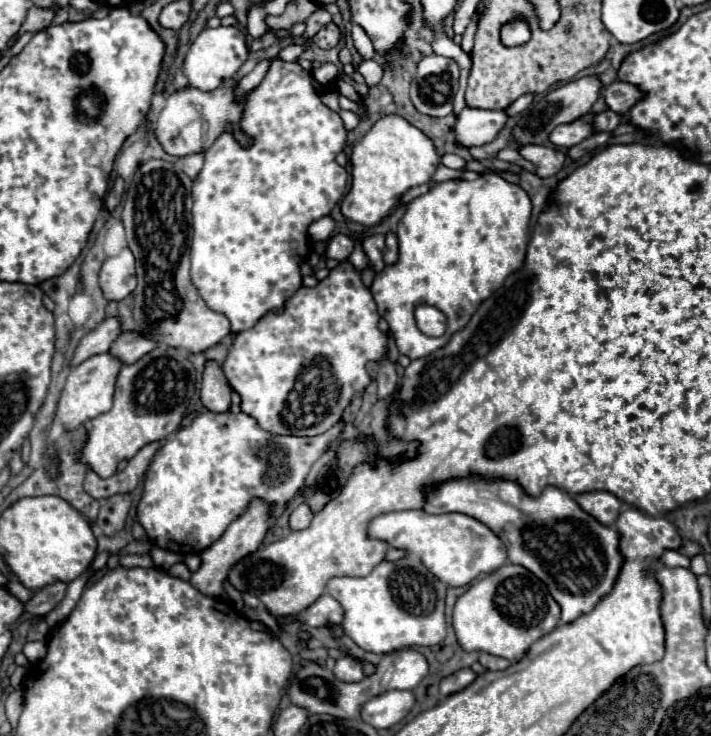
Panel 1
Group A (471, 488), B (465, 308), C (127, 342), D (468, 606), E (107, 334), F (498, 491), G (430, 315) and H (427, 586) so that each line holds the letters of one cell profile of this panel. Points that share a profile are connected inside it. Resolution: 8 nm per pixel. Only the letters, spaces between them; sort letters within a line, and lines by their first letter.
A F
B
C
D
E
G
H

